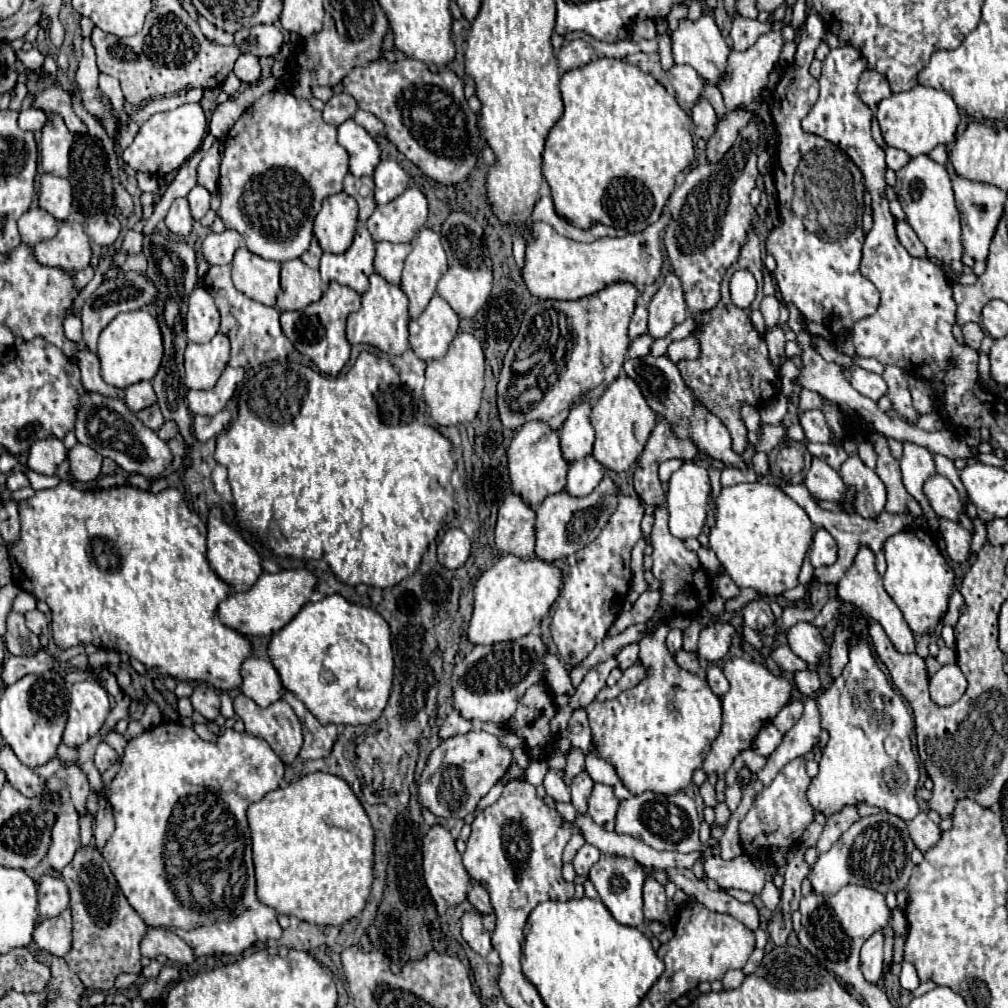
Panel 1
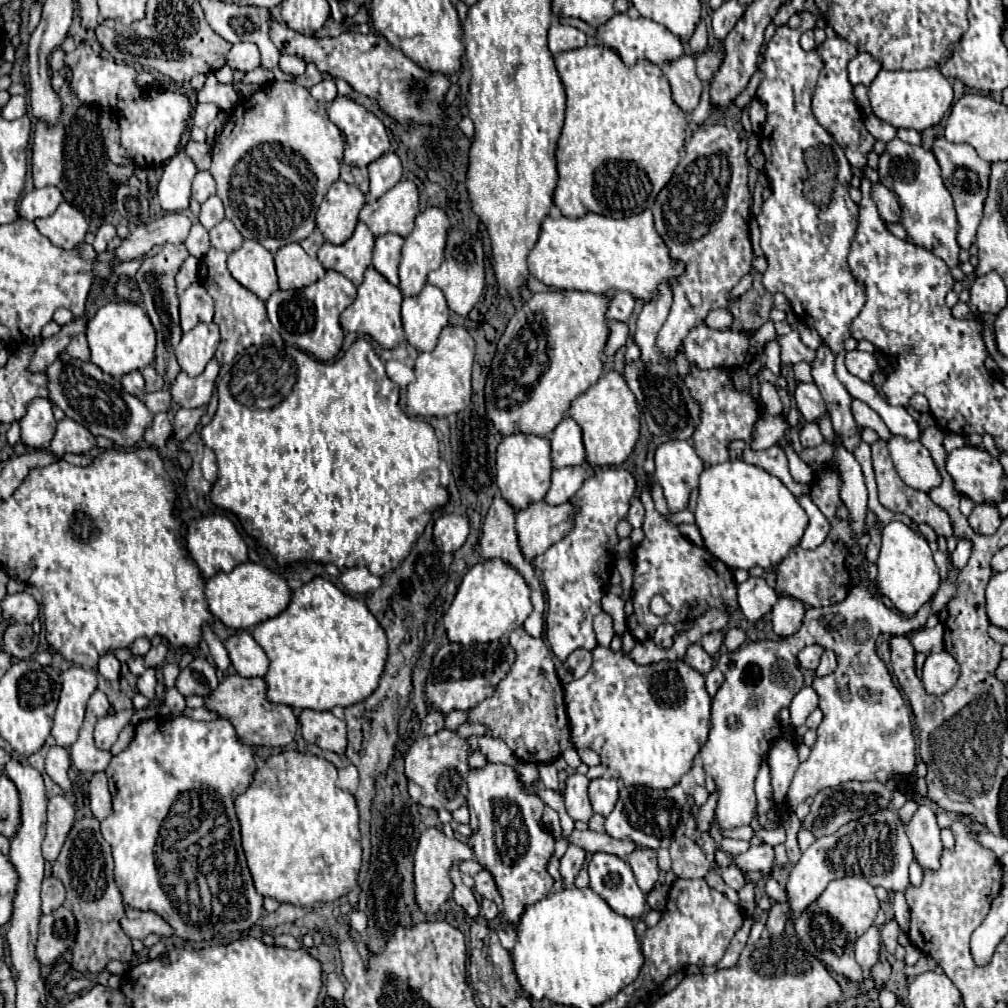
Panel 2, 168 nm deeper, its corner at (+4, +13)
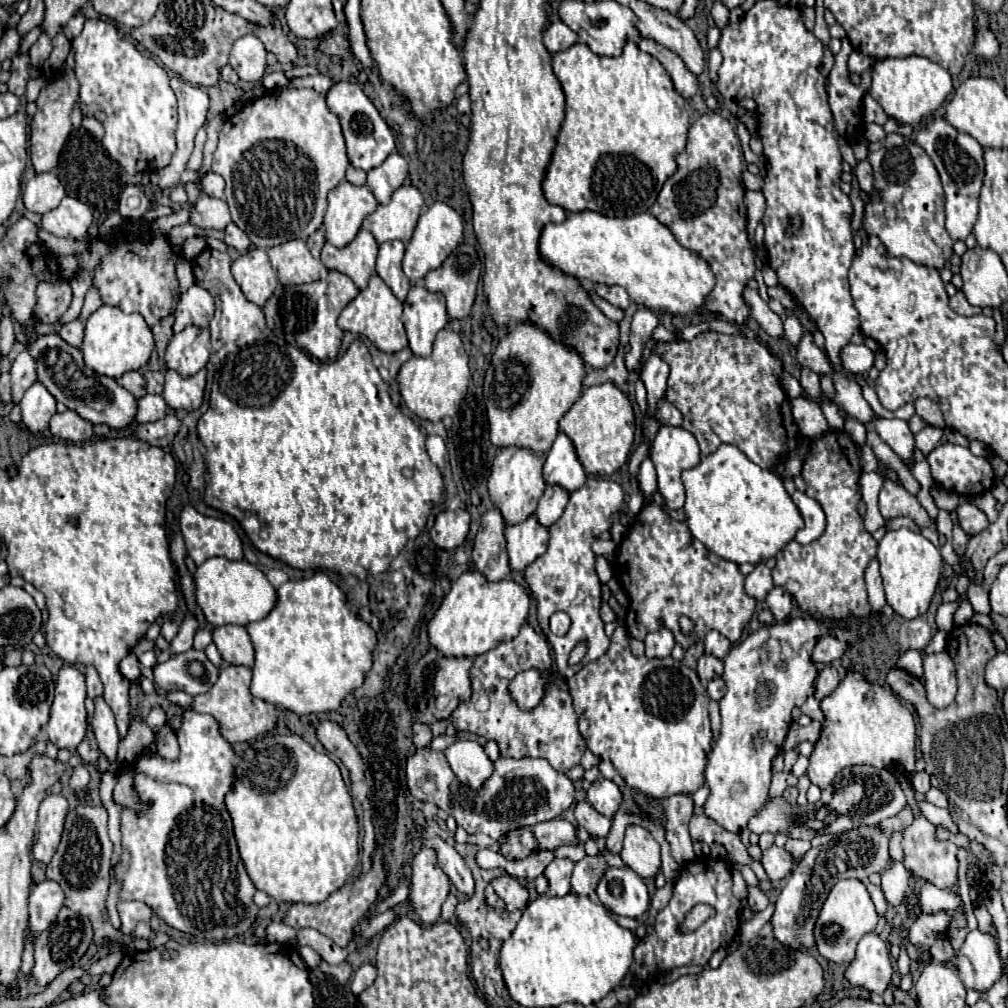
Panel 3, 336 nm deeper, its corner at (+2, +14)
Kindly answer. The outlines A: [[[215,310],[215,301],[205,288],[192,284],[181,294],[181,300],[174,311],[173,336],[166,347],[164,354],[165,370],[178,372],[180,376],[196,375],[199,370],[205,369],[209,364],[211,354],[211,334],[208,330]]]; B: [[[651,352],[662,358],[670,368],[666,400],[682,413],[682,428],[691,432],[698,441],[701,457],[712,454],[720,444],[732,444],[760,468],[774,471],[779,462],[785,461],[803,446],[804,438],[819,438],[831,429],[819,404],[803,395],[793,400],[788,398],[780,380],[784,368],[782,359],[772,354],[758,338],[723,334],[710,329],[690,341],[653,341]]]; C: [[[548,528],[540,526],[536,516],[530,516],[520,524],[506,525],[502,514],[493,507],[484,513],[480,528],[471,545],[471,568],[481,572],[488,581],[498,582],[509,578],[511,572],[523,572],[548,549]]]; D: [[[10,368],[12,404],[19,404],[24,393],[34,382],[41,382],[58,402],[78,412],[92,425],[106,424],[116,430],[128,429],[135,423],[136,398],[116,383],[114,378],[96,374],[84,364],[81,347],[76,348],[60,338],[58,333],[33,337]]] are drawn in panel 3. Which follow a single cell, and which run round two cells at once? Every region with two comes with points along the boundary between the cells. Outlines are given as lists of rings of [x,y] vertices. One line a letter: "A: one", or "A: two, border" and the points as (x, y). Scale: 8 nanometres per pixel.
A: two, border (206, 327), (191, 324), (173, 333)
B: two, border (791, 400), (792, 419), (803, 438)
C: two, border (507, 525), (503, 528), (503, 536), (505, 538), (507, 562), (511, 571)
D: two, border (27, 348), (27, 351), (35, 361), (35, 376), (38, 380)

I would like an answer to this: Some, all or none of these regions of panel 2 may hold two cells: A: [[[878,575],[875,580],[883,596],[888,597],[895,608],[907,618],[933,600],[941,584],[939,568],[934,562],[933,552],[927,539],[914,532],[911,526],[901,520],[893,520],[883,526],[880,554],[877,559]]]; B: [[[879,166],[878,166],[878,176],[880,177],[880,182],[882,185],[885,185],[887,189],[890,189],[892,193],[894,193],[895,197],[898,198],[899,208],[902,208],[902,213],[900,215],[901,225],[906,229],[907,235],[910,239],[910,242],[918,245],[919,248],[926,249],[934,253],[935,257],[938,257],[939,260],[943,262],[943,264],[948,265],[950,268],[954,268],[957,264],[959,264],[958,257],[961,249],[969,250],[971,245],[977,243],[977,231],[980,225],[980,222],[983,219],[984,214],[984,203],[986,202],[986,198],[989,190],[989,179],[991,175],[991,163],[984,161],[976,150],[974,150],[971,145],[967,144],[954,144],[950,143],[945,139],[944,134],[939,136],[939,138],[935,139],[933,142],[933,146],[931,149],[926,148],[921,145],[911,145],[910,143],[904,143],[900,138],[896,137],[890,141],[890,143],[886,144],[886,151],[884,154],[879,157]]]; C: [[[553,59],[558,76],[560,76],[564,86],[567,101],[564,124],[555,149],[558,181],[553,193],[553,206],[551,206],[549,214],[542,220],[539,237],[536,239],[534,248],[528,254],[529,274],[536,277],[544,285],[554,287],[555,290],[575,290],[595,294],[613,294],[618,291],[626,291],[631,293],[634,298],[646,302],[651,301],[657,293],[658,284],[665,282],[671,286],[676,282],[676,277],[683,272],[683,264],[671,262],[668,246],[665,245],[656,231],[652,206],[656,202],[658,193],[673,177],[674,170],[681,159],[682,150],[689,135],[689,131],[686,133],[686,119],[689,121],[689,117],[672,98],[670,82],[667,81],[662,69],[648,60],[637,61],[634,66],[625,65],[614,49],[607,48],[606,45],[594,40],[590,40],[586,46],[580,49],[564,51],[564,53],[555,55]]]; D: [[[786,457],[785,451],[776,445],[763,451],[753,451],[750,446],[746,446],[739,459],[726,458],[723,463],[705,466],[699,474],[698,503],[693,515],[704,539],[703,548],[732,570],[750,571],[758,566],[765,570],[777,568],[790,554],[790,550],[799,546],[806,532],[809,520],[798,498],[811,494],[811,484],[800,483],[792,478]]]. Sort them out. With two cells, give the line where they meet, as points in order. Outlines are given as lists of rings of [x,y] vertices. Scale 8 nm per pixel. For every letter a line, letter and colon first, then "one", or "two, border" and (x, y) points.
A: one
B: two, border (930, 149), (939, 164), (943, 183), (953, 200), (958, 222), (956, 240), (961, 248)
C: two, border (553, 203), (569, 217), (595, 212), (622, 218), (646, 208), (651, 210)
D: two, border (739, 459), (755, 464), (775, 476), (797, 498)

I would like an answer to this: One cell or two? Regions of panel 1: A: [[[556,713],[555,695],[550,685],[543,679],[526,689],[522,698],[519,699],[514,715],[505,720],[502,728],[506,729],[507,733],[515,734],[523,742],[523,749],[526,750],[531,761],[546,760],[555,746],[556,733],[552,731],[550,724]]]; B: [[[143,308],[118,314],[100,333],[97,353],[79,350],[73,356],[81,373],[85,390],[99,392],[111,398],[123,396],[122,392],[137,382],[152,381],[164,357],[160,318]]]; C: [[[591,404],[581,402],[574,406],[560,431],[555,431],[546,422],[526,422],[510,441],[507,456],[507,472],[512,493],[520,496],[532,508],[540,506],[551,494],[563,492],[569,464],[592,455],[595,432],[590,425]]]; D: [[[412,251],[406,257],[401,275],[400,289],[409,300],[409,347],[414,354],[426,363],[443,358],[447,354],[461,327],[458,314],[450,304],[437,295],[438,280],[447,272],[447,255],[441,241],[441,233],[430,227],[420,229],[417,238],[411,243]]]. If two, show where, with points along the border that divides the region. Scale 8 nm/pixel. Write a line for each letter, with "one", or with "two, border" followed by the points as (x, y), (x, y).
A: one
B: two, border (97, 353), (101, 377), (110, 385), (123, 390)
C: two, border (559, 431), (561, 455), (568, 464)
D: two, border (436, 295), (429, 300), (425, 308), (416, 317), (411, 319)

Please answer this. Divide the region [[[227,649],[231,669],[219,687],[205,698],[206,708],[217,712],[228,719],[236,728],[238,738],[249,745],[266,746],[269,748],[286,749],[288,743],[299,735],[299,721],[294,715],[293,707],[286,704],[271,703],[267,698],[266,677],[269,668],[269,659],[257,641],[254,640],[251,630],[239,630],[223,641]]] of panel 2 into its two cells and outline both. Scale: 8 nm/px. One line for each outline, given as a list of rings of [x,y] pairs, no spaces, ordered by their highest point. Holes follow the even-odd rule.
[[[239,630],[223,641],[227,649],[233,673],[242,677],[266,677],[269,659],[251,630]]]
[[[230,672],[219,687],[205,698],[206,708],[228,719],[236,728],[238,738],[249,745],[286,749],[299,735],[299,721],[293,707],[271,703],[267,698],[267,683],[261,677],[247,678]]]

